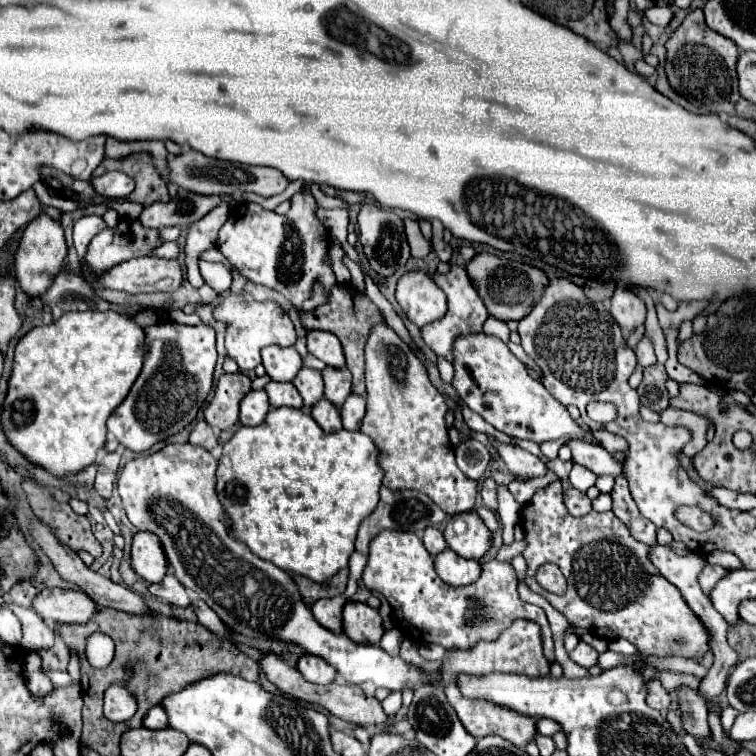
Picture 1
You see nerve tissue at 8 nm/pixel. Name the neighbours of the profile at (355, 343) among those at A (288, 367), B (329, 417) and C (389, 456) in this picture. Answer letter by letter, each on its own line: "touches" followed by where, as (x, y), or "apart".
A: apart
B: apart
C: touches (364, 355)

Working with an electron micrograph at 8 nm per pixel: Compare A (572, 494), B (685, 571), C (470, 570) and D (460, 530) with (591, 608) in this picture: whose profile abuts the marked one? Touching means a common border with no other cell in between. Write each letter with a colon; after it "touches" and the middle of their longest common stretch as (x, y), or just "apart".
A: touches (567, 508)
B: touches (681, 596)
C: apart
D: apart

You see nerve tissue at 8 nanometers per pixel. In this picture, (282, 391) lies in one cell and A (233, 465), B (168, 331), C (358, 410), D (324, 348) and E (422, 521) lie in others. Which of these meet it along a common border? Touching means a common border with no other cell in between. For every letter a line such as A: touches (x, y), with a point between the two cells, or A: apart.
A: touches (286, 406)
B: apart
C: apart
D: apart
E: apart

